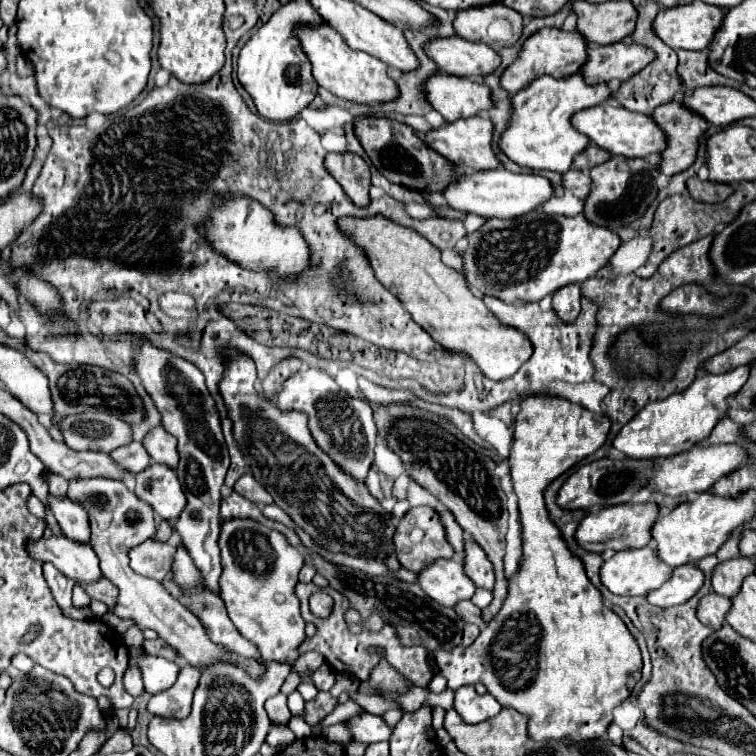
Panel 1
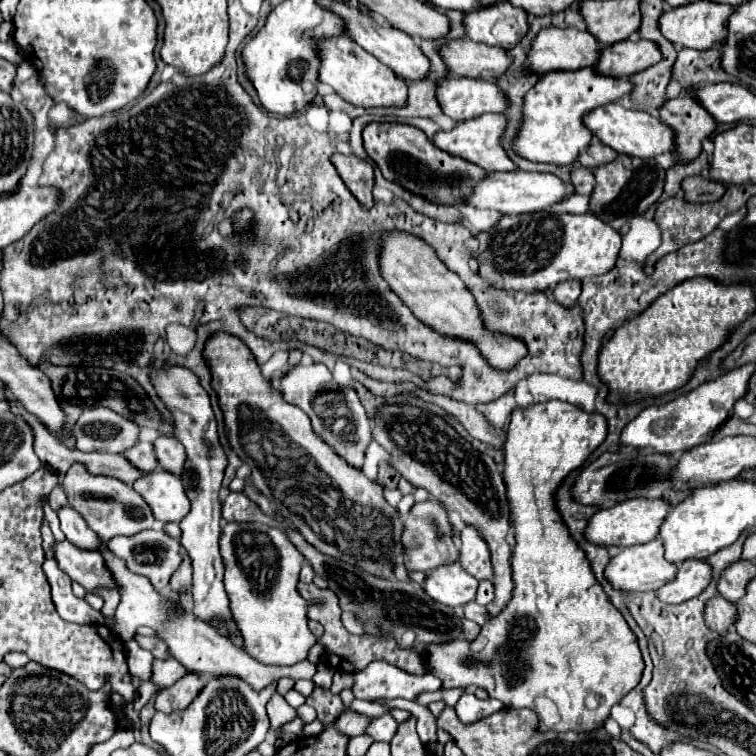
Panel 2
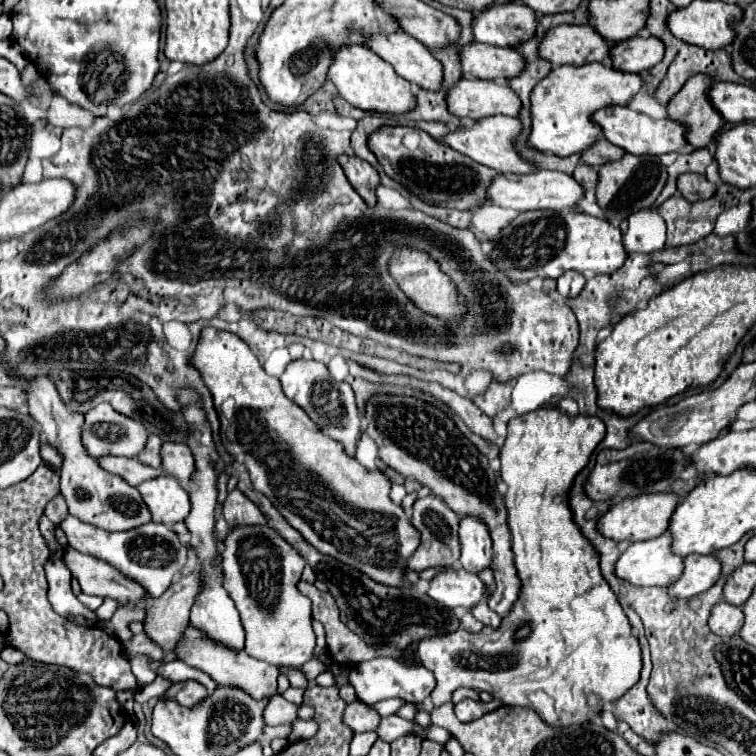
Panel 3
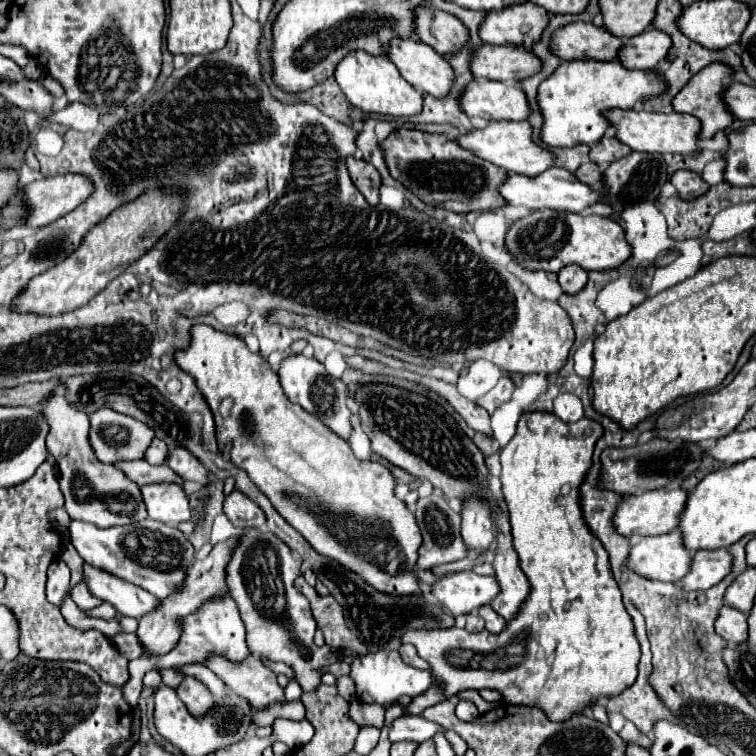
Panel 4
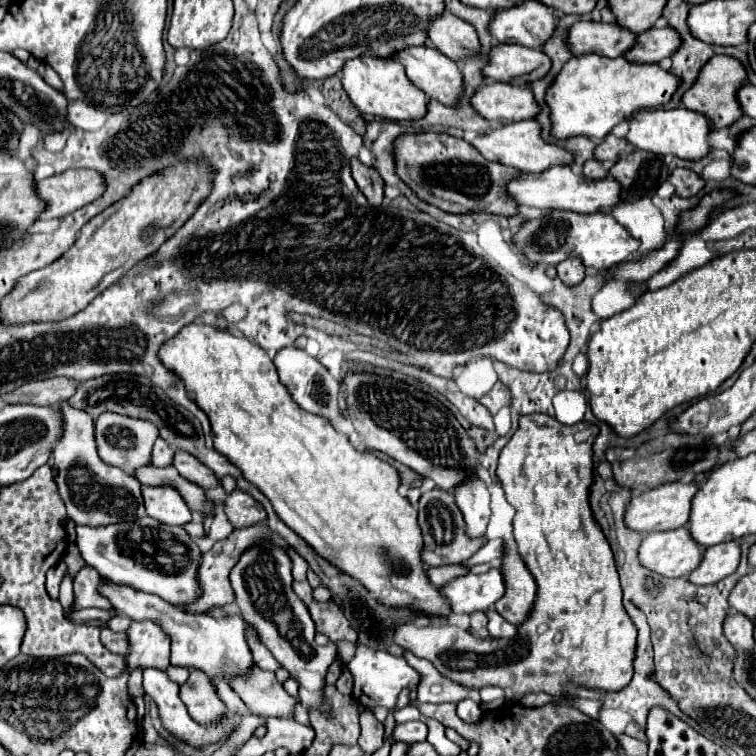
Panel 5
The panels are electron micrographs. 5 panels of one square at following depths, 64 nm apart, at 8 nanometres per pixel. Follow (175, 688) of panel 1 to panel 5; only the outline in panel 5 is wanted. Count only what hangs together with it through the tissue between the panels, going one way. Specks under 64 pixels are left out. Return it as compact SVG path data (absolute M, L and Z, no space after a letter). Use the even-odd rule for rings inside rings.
M190 670L188 680L180 686L180 698L188 708L192 720L200 724L220 720L224 712L224 702L218 698L214 684L200 670Z

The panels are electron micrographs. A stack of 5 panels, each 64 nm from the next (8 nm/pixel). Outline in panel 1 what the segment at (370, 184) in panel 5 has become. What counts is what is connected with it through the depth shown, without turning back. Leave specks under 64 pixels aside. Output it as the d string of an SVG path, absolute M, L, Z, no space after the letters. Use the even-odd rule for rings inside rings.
M350 152L340 154L328 154L324 158L324 166L328 172L336 178L336 182L342 186L344 194L360 208L370 204L368 188L370 188L370 168L368 164Z

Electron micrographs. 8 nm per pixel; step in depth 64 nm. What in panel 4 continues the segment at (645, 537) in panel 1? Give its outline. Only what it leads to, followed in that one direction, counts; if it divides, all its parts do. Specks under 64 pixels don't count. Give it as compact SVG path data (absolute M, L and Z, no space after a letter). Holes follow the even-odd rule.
M674 488L674 490L652 490L652 492L644 492L638 496L628 496L622 498L616 512L614 512L614 528L616 532L620 532L620 536L660 536L666 534L670 530L676 528L680 512L684 508L684 500L688 498L688 492Z

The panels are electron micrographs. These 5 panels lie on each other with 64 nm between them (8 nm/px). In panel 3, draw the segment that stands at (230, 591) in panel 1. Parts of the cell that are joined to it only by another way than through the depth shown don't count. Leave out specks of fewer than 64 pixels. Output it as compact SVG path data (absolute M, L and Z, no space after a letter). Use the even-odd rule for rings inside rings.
M270 526L230 528L224 538L224 588L240 612L240 620L246 630L244 652L252 658L274 666L294 668L300 668L304 662L314 658L316 636L312 630L310 600L296 588L304 564L304 558Z

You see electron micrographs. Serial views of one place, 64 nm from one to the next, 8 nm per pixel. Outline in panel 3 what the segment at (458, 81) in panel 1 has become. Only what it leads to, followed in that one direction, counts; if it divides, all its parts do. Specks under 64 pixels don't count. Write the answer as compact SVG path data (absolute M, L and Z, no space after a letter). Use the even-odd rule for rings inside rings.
M462 78L446 92L448 110L458 118L480 120L492 114L518 116L520 100L508 86L498 86L488 80Z

